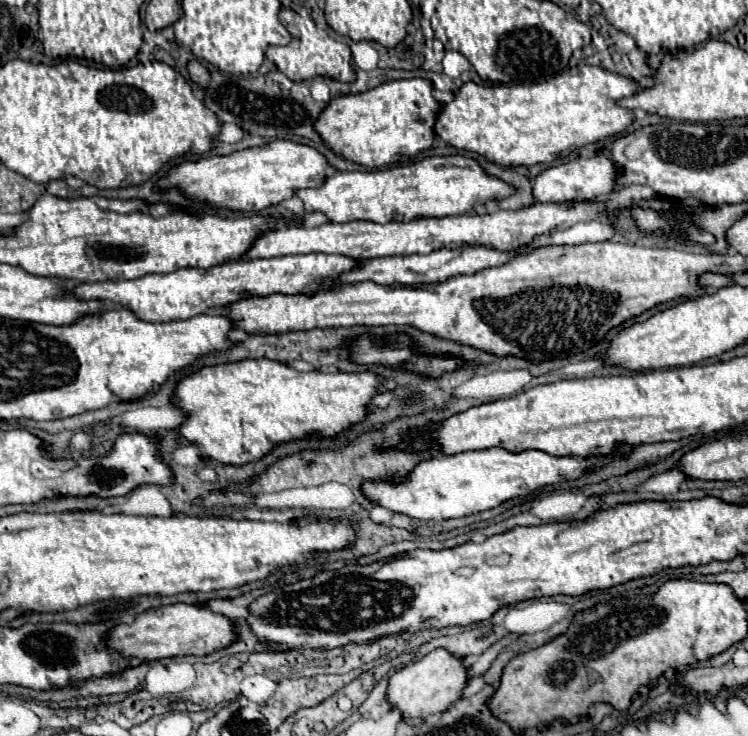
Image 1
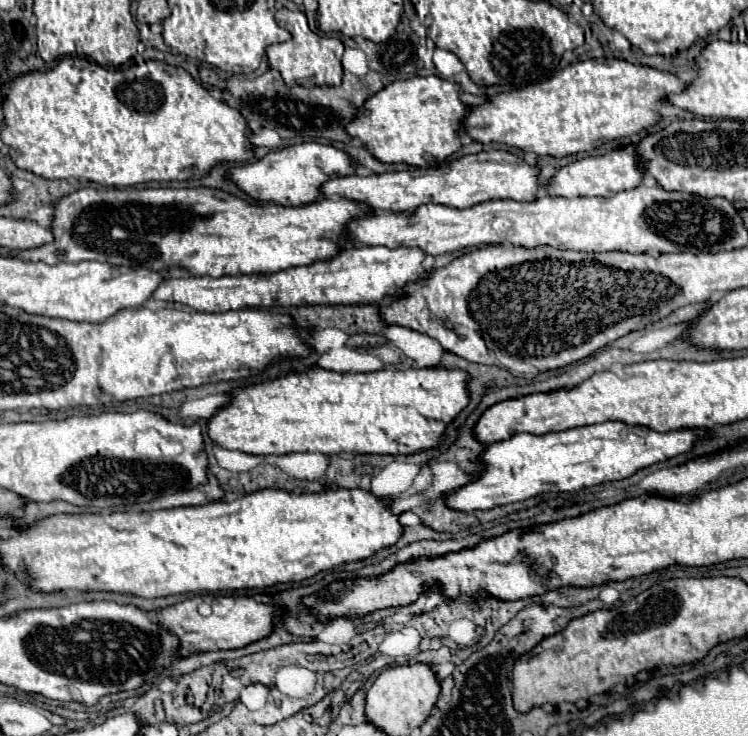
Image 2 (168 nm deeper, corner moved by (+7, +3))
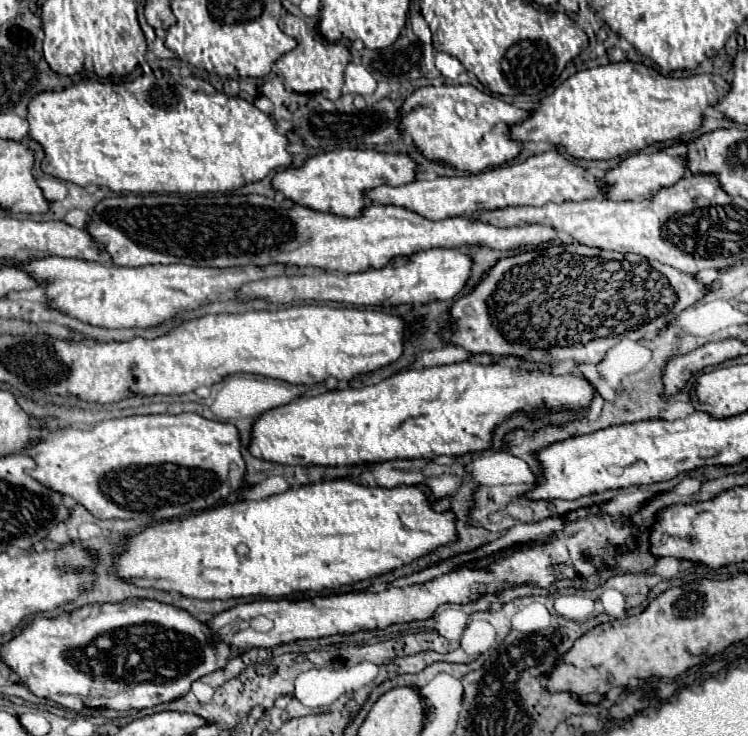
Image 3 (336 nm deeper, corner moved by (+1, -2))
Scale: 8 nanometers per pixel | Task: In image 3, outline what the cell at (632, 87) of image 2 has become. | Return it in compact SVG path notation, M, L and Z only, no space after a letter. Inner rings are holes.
M609 63L605 67L585 69L563 81L553 95L541 99L541 105L533 109L531 117L525 119L521 125L511 129L511 137L517 141L551 141L561 145L569 155L581 159L615 159L625 153L641 151L653 143L671 141L679 135L697 131L703 123L703 111L713 107L727 95L731 85L713 73L703 75L689 75L683 79L663 77L655 69L645 67L643 63Z

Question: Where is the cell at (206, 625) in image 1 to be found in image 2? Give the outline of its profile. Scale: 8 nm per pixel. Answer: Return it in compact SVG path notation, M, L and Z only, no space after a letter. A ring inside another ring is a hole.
M195 596L189 600L183 600L179 604L167 606L165 610L157 610L157 622L169 630L171 634L177 634L181 650L195 650L195 652L211 652L211 650L229 650L229 648L243 648L255 640L261 640L273 632L271 624L271 612L275 608L269 604L255 602L247 596ZM201 602L207 602L211 606L209 616L201 616L197 606Z

